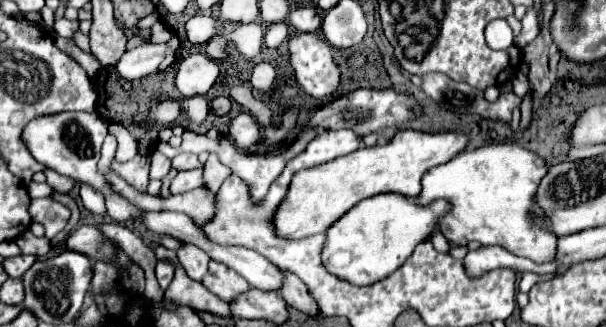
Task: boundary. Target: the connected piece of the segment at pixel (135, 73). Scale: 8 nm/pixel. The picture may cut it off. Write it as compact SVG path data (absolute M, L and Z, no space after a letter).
M144 42L132 50L126 50L114 68L122 78L138 80L158 72L158 66L164 60L164 54L166 54L166 44Z

